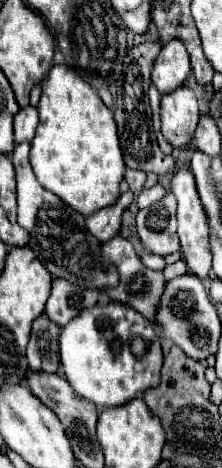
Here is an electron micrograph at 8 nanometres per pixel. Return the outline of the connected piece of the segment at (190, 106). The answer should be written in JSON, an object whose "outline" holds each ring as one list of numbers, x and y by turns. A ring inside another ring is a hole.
{"outline":[[180,87,162,97,162,135,172,147,186,147,200,121,198,101,192,89]]}

